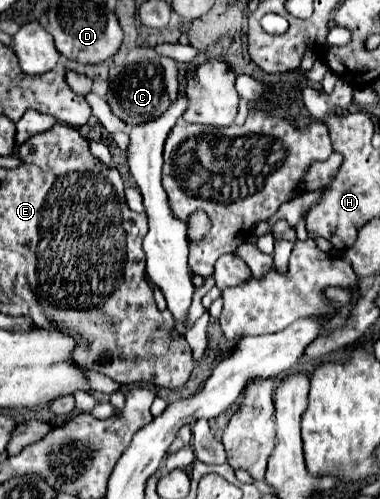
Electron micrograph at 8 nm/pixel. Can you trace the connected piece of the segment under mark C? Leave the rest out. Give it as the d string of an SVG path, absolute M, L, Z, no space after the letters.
M147 54L139 60L131 60L115 78L109 80L107 104L111 112L121 118L129 126L137 126L141 122L151 122L165 114L165 110L177 100L179 92L179 72L177 64L171 58Z

